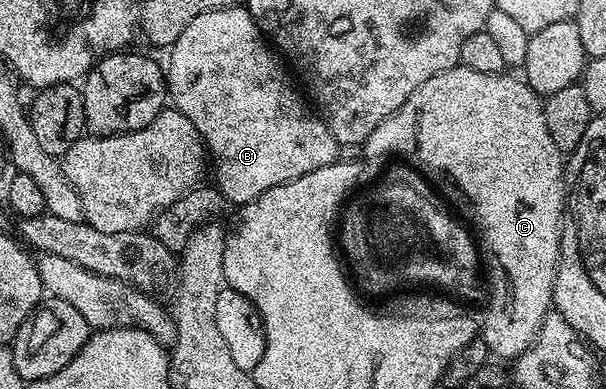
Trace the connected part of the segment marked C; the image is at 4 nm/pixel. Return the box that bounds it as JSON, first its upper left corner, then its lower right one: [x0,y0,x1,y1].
[361,64,565,359]

